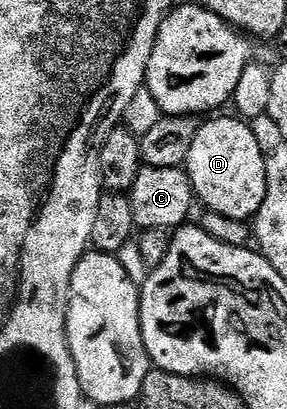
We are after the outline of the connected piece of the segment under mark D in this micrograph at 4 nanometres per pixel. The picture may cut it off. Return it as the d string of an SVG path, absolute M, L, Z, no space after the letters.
M236 116L216 117L209 119L214 121L209 121L206 125L204 122L198 128L184 168L189 174L196 200L204 208L219 215L227 215L231 219L248 222L256 218L267 195L267 171L263 151L259 151L259 142L255 140L252 124Z

